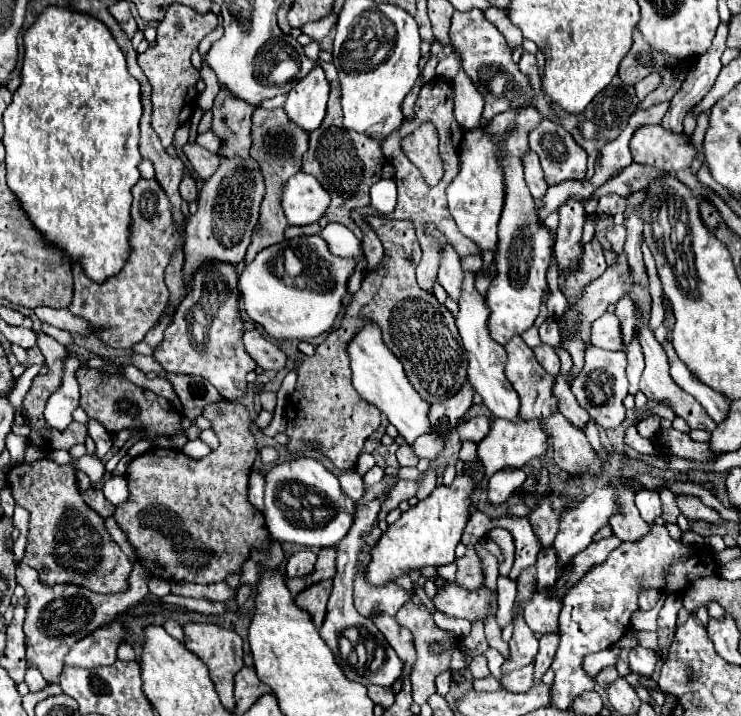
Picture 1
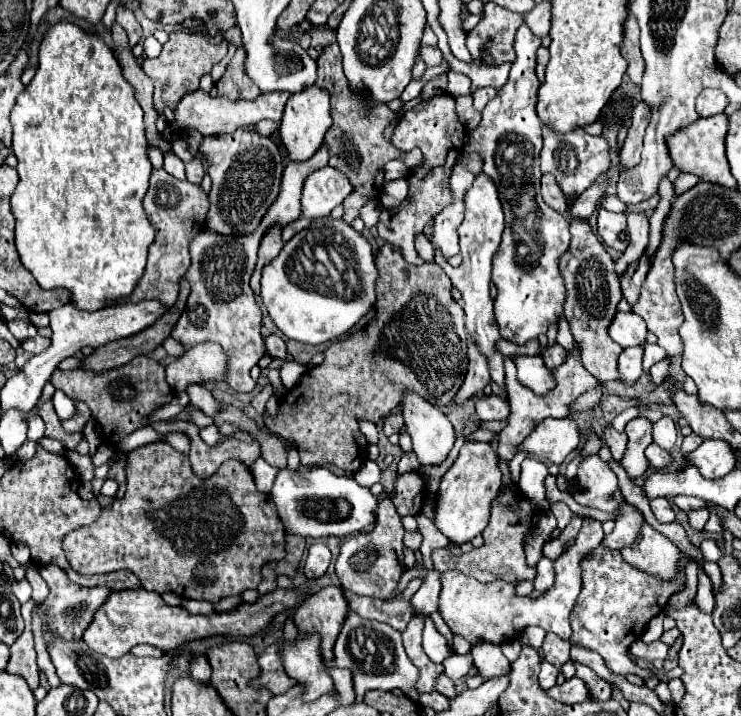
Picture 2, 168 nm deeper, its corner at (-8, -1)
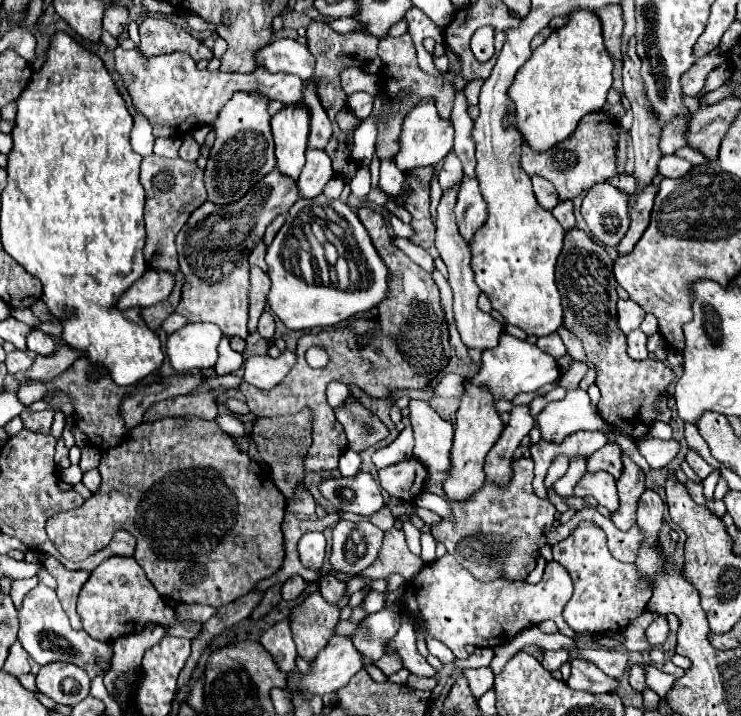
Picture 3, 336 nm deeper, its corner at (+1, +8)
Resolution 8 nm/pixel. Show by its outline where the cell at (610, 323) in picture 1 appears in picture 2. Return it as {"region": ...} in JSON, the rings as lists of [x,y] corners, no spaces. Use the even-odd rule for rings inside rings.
{"region":[[[617,313],[609,327],[609,335],[613,341],[617,341],[623,349],[635,347],[645,343],[647,337],[647,325],[637,313]]]}

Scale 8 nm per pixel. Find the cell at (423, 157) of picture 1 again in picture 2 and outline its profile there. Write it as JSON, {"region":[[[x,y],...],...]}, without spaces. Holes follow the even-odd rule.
{"region":[[[337,43],[323,47],[323,51],[317,57],[317,67],[319,67],[317,85],[327,89],[329,97],[331,97],[333,125],[329,127],[329,131],[325,135],[325,143],[329,145],[329,153],[331,153],[329,165],[343,171],[347,175],[349,183],[353,185],[353,193],[349,197],[345,197],[345,201],[343,201],[343,205],[345,205],[343,221],[353,223],[353,219],[359,217],[361,205],[379,195],[379,189],[383,187],[383,165],[387,161],[399,159],[399,161],[404,161],[409,170],[413,170],[423,161],[423,153],[418,148],[403,153],[395,145],[385,141],[383,129],[385,129],[385,125],[389,125],[395,119],[395,111],[391,111],[387,105],[377,105],[377,109],[373,109],[373,113],[361,113],[361,101],[357,101],[357,97],[353,97],[353,91],[349,89],[349,81],[345,81],[345,73],[341,69],[341,51],[339,51]]]}

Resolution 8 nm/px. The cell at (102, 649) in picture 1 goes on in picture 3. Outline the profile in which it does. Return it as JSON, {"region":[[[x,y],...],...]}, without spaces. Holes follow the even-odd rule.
{"region":[[[108,558],[102,562],[92,574],[90,580],[84,584],[78,596],[78,614],[82,618],[84,630],[96,640],[114,642],[120,636],[142,632],[148,624],[158,624],[166,630],[168,636],[188,638],[194,640],[202,626],[200,622],[178,620],[174,608],[170,608],[156,588],[146,578],[144,570],[136,564],[134,558]]]}

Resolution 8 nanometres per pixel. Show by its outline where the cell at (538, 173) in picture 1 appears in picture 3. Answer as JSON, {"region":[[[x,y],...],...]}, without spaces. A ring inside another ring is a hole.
{"region":[[[532,176],[532,184],[534,184],[534,194],[536,194],[536,200],[540,202],[540,206],[546,210],[552,210],[554,204],[558,204],[558,196],[556,196],[556,190],[552,188],[552,184],[548,184],[548,180],[544,180],[540,176]]]}

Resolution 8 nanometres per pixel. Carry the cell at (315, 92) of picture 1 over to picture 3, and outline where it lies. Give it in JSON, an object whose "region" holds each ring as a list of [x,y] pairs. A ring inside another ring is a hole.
{"region":[[[304,102],[296,104],[286,104],[278,114],[272,116],[272,136],[276,144],[276,160],[278,160],[278,170],[286,176],[296,176],[300,174],[304,166],[304,152],[306,152],[306,142],[308,142],[308,132],[310,132],[310,110]]]}

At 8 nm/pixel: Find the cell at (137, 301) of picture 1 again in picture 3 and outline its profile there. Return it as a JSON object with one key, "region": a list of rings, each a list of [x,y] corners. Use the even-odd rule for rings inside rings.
{"region":[[[156,154],[146,156],[140,166],[140,184],[146,190],[146,246],[144,246],[144,260],[148,268],[164,270],[168,274],[176,274],[178,270],[178,256],[174,238],[180,228],[186,224],[188,216],[206,202],[206,188],[202,180],[204,172],[196,166],[196,162],[184,162],[180,158],[168,160]]]}

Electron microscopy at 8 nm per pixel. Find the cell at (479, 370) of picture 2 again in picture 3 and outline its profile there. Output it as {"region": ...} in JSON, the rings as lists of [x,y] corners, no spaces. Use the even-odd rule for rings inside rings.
{"region":[[[458,186],[452,192],[446,192],[442,196],[442,200],[440,200],[440,206],[438,206],[438,226],[436,226],[436,248],[440,250],[440,258],[448,266],[448,274],[450,274],[448,282],[450,282],[452,292],[454,292],[454,320],[456,320],[456,326],[458,326],[462,342],[468,348],[488,350],[488,348],[494,348],[498,344],[498,338],[500,338],[504,326],[498,320],[494,320],[490,314],[482,312],[478,308],[478,304],[476,304],[480,288],[476,286],[474,272],[470,268],[470,248],[464,244],[464,240],[460,240],[458,226],[456,226],[456,220],[454,220],[456,192],[458,192]]]}

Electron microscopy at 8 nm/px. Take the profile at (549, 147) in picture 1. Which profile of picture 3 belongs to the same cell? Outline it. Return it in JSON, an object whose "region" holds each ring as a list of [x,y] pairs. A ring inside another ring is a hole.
{"region":[[[602,112],[584,116],[578,124],[576,132],[570,138],[548,148],[546,152],[534,152],[528,144],[524,144],[520,166],[530,176],[542,176],[542,178],[550,180],[554,184],[560,200],[572,200],[582,190],[592,188],[598,182],[606,182],[610,176],[616,174],[616,158],[612,152],[612,138],[610,138],[610,132],[614,126],[616,124]]]}

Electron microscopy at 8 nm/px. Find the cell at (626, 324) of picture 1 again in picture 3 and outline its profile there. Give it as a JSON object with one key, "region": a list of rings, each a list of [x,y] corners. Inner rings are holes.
{"region":[[[648,186],[648,188],[644,188],[644,196],[640,196],[640,200],[636,202],[636,208],[632,208],[632,212],[630,212],[630,228],[628,228],[626,236],[622,238],[622,242],[616,246],[618,256],[626,256],[626,254],[630,254],[632,248],[636,246],[636,242],[640,240],[640,236],[644,234],[644,230],[648,228],[648,222],[650,222],[650,210],[652,210],[656,192],[658,192],[656,186]]]}

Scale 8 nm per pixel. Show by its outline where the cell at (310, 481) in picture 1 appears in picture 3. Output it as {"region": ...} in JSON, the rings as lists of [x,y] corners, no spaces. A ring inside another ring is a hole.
{"region":[[[366,472],[352,478],[324,478],[318,490],[334,510],[342,512],[372,516],[384,506],[380,484]]]}

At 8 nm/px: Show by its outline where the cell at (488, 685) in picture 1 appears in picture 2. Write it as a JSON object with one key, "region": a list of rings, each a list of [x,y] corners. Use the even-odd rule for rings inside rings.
{"region":[[[479,643],[471,649],[473,655],[473,665],[477,667],[477,671],[483,675],[483,679],[491,679],[491,677],[499,677],[505,673],[505,669],[509,669],[509,661],[503,655],[499,645],[489,645],[489,643]]]}

